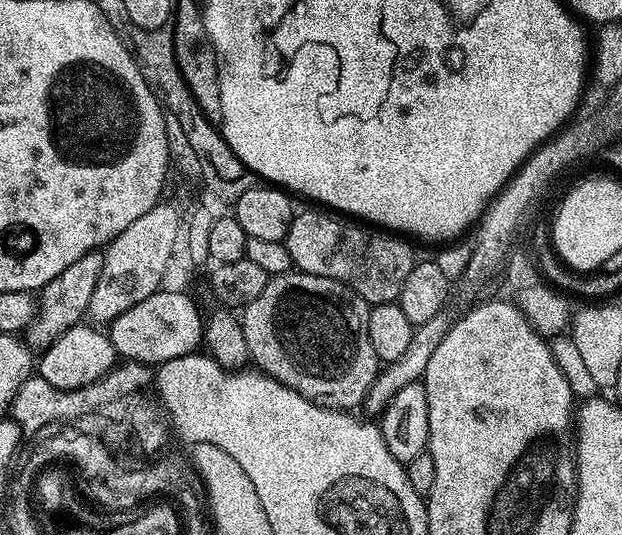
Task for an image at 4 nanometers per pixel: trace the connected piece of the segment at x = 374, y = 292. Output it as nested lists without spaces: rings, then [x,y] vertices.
[[[307,210],[293,215],[290,230],[283,241],[290,250],[293,265],[306,274],[334,278],[342,282],[346,287],[353,288],[363,300],[368,301],[369,305],[399,301],[402,282],[406,282],[406,274],[410,274],[412,267],[418,262],[418,256],[412,253],[411,246],[407,244],[409,241],[403,235],[393,234],[391,231],[381,230],[364,222],[357,222],[347,215],[333,214],[328,210],[320,211],[324,212]]]

